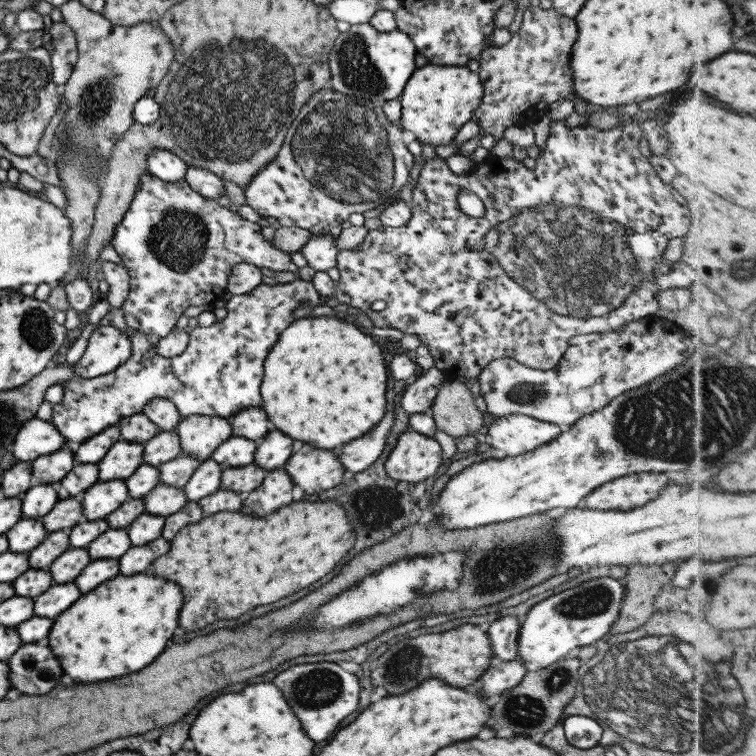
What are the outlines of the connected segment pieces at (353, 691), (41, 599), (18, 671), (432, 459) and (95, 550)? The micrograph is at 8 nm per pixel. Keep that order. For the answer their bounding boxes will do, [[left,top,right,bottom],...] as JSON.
[[273,662,359,743],[33,581,81,619],[7,644,63,696],[383,431,442,484],[86,528,130,561]]

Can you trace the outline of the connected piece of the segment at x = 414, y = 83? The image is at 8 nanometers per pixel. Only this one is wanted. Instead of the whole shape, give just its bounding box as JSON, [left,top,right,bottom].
[398,62,482,146]

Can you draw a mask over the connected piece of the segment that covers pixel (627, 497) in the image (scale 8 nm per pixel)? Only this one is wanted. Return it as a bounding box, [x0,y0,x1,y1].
[584,472,671,510]

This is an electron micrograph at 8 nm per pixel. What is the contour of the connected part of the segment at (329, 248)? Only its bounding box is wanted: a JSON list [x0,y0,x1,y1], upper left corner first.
[299,233,338,272]

